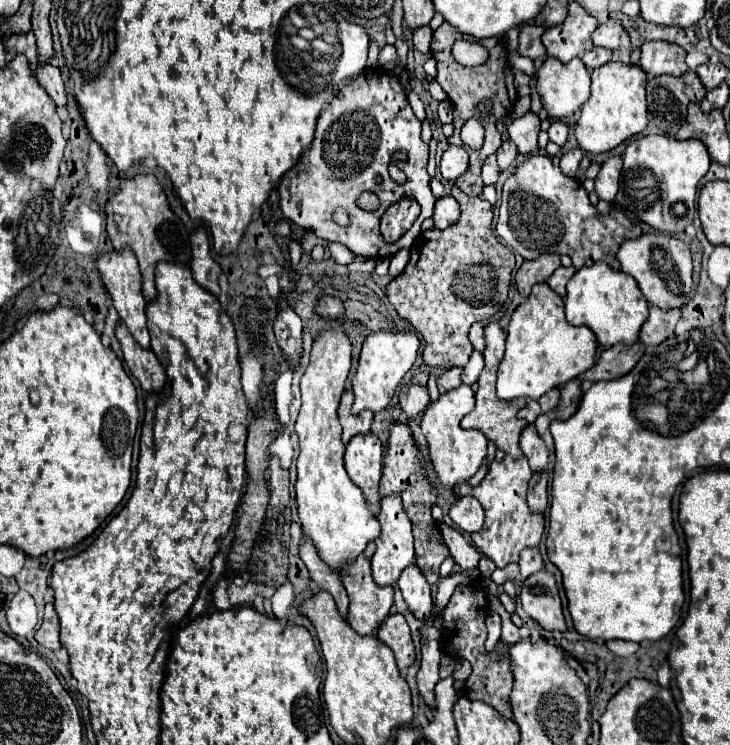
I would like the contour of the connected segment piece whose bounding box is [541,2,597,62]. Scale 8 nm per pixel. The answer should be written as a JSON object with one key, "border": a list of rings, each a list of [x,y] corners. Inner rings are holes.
{"border":[[[569,2],[565,22],[547,28],[545,34],[543,34],[543,38],[541,38],[541,40],[543,40],[543,46],[547,48],[547,56],[555,56],[555,58],[559,58],[561,62],[569,62],[569,60],[575,58],[575,56],[581,58],[589,48],[593,48],[591,32],[593,32],[595,28],[597,28],[597,20],[595,20],[591,14],[587,14],[577,2]]]}

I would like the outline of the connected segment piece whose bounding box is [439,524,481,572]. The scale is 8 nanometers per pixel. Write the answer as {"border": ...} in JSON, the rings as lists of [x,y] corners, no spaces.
{"border":[[[441,524],[439,530],[441,530],[441,536],[445,540],[445,546],[449,548],[451,558],[459,564],[461,572],[471,572],[473,568],[477,568],[477,562],[481,558],[481,554],[477,552],[477,548],[473,544],[469,544],[463,538],[461,532],[457,532],[455,528],[451,528],[447,524]]]}

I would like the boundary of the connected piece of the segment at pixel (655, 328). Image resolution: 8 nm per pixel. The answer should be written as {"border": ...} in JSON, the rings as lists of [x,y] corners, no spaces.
{"border":[[[649,306],[649,318],[641,328],[639,342],[643,342],[645,346],[659,346],[673,334],[679,318],[681,318],[681,308],[661,310],[657,306]]]}

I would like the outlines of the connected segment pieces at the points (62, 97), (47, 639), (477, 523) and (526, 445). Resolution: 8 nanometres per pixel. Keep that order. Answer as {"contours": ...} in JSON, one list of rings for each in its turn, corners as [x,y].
{"contours":[[[[47,64],[47,66],[39,66],[37,70],[37,80],[39,84],[47,90],[47,94],[53,98],[53,102],[61,108],[67,106],[67,92],[65,92],[65,86],[63,86],[63,78],[61,78],[61,72],[57,66],[53,64]]],[[[45,604],[45,614],[43,614],[43,624],[41,628],[35,632],[35,640],[51,650],[59,650],[61,642],[59,642],[59,618],[57,612],[53,608],[53,604]]],[[[465,496],[459,498],[451,510],[449,510],[449,518],[453,520],[453,524],[463,530],[463,532],[477,532],[483,528],[485,522],[485,512],[481,508],[481,504],[477,502],[477,498],[473,496]]],[[[527,424],[525,430],[521,432],[521,450],[523,450],[525,458],[529,460],[529,466],[533,472],[541,472],[547,468],[549,448],[541,440],[541,436],[537,434],[533,424]]]]}

